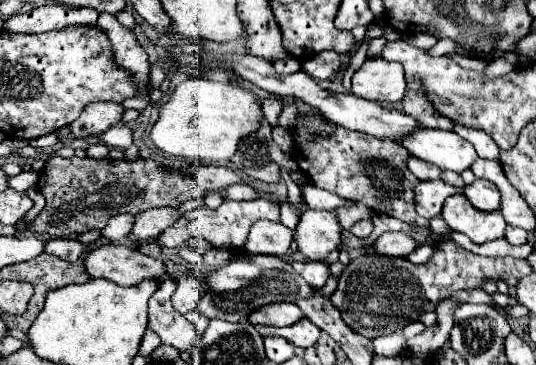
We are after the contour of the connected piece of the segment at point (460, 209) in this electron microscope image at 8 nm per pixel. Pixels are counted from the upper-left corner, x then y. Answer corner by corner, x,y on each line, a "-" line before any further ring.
454,194
444,202
442,218
452,230
466,234
474,244
504,238
506,220
502,212
482,212
474,208
464,194

